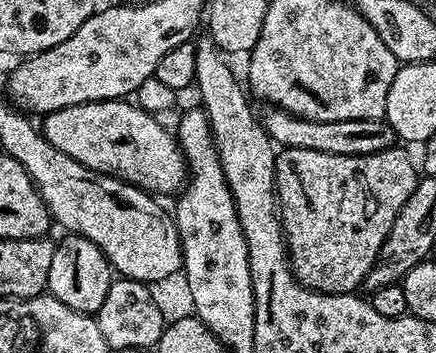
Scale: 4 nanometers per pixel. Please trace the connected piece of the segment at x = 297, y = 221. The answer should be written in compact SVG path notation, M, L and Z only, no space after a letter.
M392 147L385 151L377 151L373 155L329 155L325 151L305 151L304 149L284 148L275 159L275 194L279 196L279 218L283 220L283 236L287 238L287 255L291 270L296 279L307 289L316 289L319 293L355 293L362 286L365 275L379 258L381 247L393 227L393 219L405 207L405 199L413 195L417 180L417 165L411 162L411 157L400 147Z

